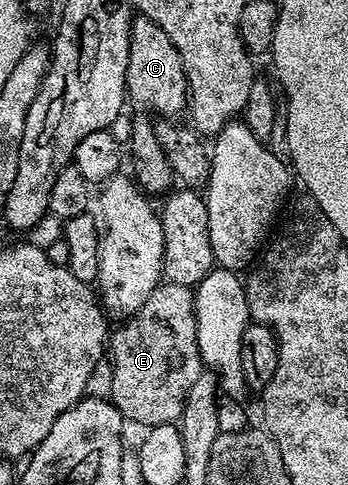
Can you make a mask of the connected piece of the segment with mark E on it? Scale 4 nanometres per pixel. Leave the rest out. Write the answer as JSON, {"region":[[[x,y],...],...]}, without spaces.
{"region":[[[163,282],[123,328],[113,329],[108,340],[108,356],[114,359],[108,399],[129,423],[173,424],[182,417],[184,398],[204,370],[197,346],[194,296],[194,288]]]}

